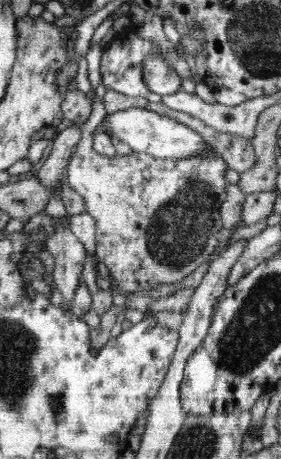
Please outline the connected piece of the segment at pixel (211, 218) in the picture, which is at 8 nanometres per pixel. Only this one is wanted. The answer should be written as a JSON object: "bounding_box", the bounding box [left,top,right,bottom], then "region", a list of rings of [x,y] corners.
{"bounding_box":[65,94,229,292],"region":[[[93,94],[89,120],[82,124],[82,138],[65,168],[67,184],[83,197],[86,212],[96,223],[96,255],[116,280],[116,286],[129,292],[153,290],[161,284],[175,286],[203,266],[217,246],[217,236],[224,230],[220,218],[221,202],[227,200],[225,172],[229,166],[222,156],[193,156],[181,160],[161,159],[146,153],[107,158],[93,149],[93,133],[106,116],[104,102]]]}

